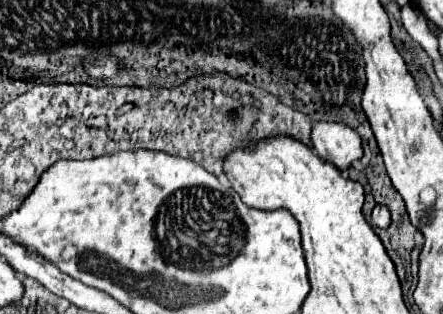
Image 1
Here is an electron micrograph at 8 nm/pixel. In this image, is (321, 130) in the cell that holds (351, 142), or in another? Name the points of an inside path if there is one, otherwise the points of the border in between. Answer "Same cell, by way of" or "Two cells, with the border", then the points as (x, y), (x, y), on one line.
Same cell, by way of (343, 141)

